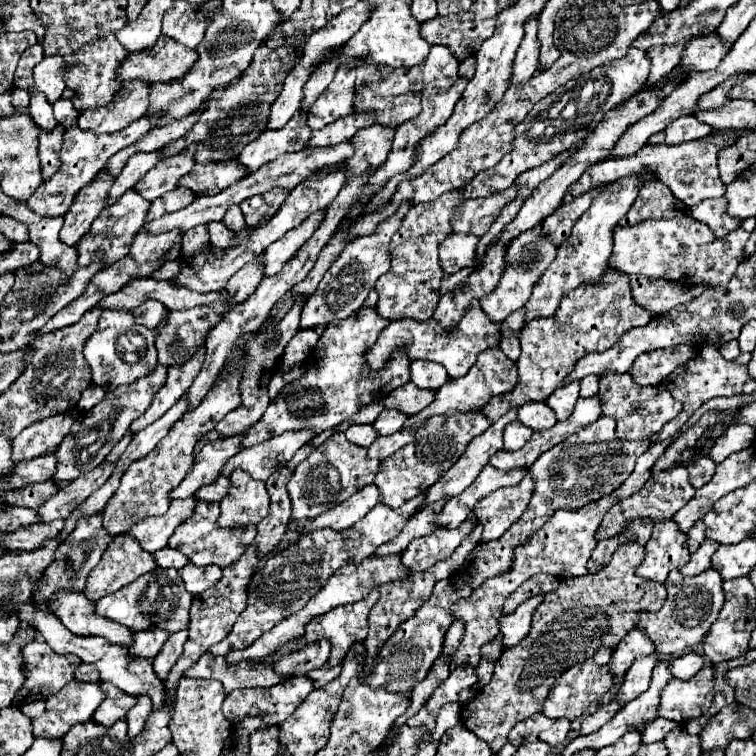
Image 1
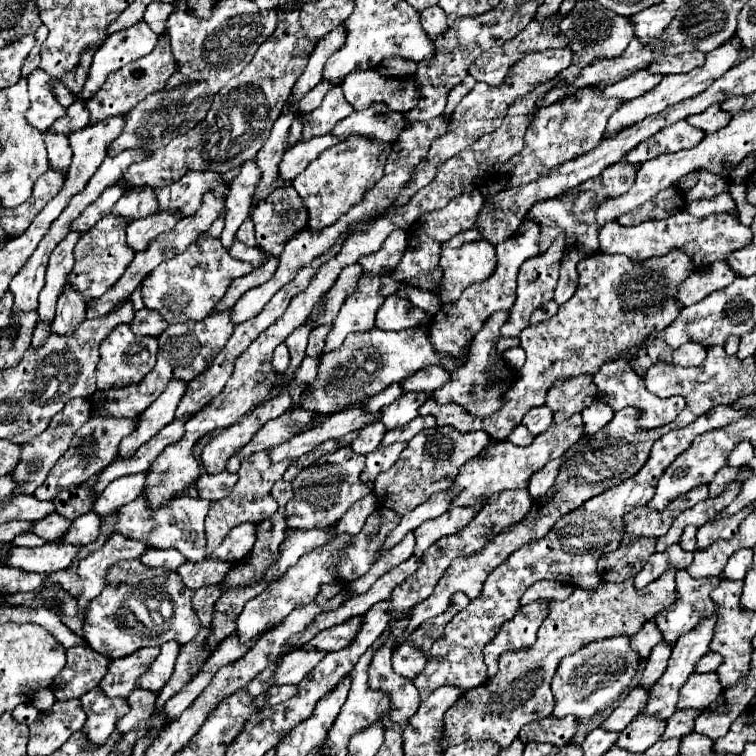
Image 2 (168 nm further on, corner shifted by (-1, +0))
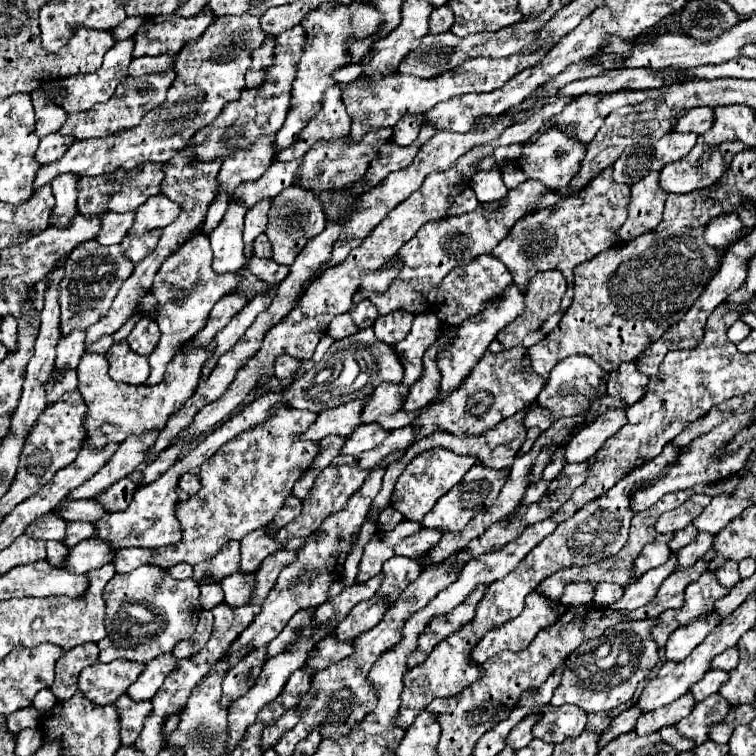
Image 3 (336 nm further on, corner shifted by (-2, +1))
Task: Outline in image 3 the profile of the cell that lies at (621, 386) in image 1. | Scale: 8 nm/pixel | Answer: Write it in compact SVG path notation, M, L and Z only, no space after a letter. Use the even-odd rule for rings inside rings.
M634 362L620 364L616 372L610 374L608 378L608 394L610 396L620 396L628 406L636 404L648 388L648 378L638 372Z

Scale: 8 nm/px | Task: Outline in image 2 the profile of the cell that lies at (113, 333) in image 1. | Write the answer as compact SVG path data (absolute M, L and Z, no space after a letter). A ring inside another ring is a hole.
M117 325L109 337L99 345L99 363L97 363L97 389L123 389L125 385L133 385L141 381L155 365L157 355L157 339L155 337L137 337L131 333L129 325Z

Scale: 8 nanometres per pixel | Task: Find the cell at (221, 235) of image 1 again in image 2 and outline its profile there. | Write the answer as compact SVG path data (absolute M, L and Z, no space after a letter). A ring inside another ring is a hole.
M233 241L233 249L229 249L229 255L233 255L235 259L241 259L241 261L249 261L249 263L253 263L253 267L261 267L265 263L259 249L247 247L241 241Z

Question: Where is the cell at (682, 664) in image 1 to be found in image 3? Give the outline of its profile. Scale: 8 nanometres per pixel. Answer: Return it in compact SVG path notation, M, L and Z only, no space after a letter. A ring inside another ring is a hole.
M736 646L722 652L722 656L716 656L712 660L712 668L720 668L720 670L726 670L726 672L734 670L736 666L738 666L738 648Z

